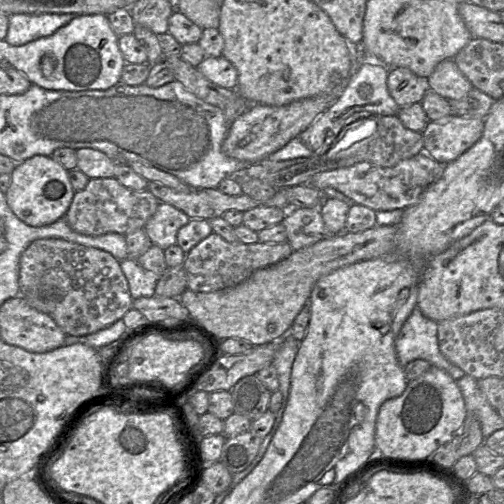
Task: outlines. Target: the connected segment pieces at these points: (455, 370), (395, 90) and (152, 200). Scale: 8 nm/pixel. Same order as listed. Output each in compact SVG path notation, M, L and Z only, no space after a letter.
M416 307L396 337L397 360L402 367L405 367L412 360L423 359L447 372L454 380L459 380L465 372L442 355L437 332L437 322L425 317Z
M406 67L390 68L387 86L399 108L421 102L429 90L426 79L417 76Z
M115 177L89 179L82 191L75 192L71 205L66 213L66 222L77 233L98 236L107 233L126 235L143 229L146 222L155 213L160 202L147 190L134 191L124 187Z

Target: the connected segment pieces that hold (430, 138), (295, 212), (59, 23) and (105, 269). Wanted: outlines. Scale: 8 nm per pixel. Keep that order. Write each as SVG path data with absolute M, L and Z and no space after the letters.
M450 115L429 121L422 136L424 152L443 166L456 160L482 136L484 119Z
M319 208L289 209L282 223L293 251L304 249L332 235L325 226Z
M14 14L8 16L4 40L12 46L22 46L53 35L75 17L73 14Z
M57 238L37 239L19 261L20 296L40 312L50 315L66 335L84 336L122 319L133 298L120 261L100 249Z

